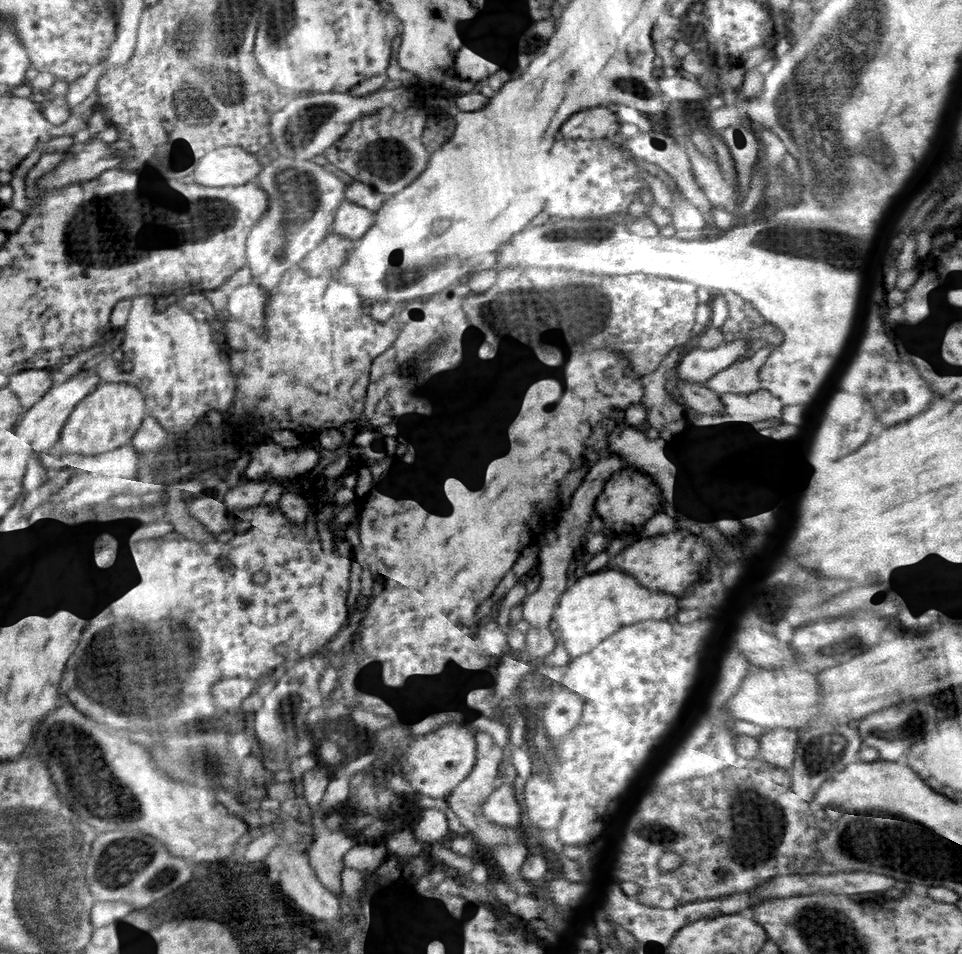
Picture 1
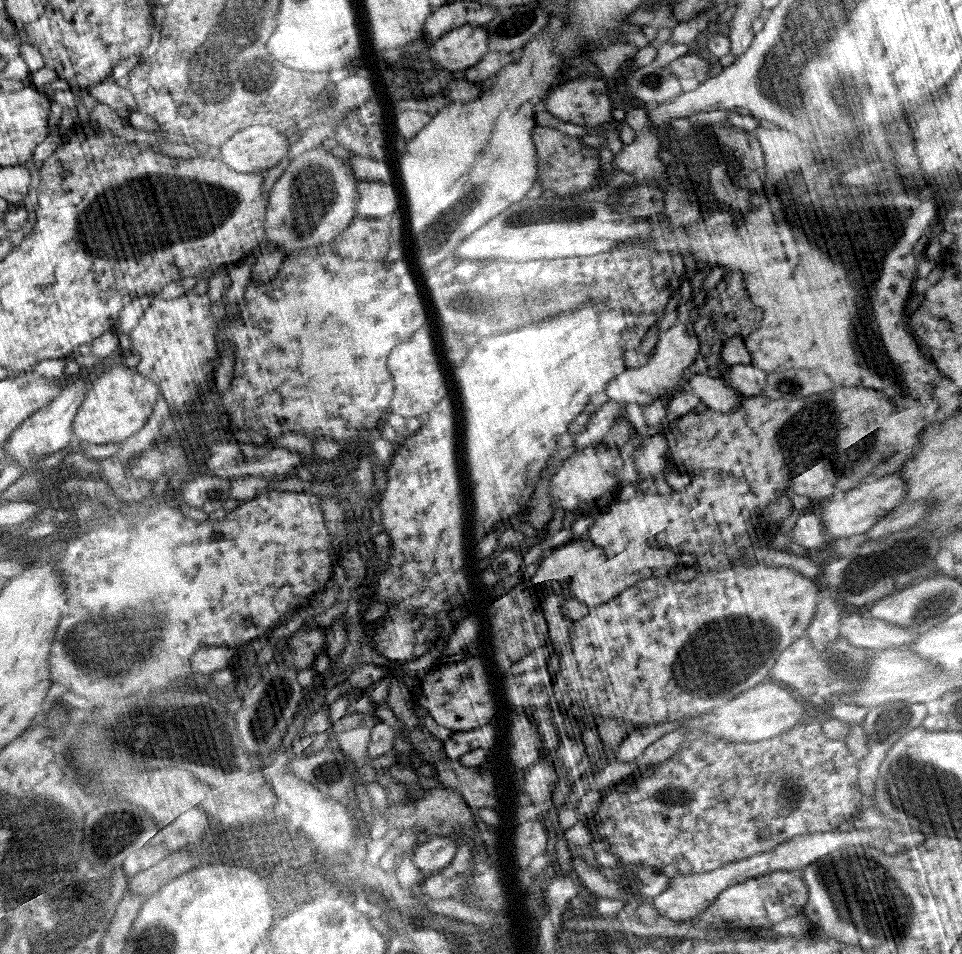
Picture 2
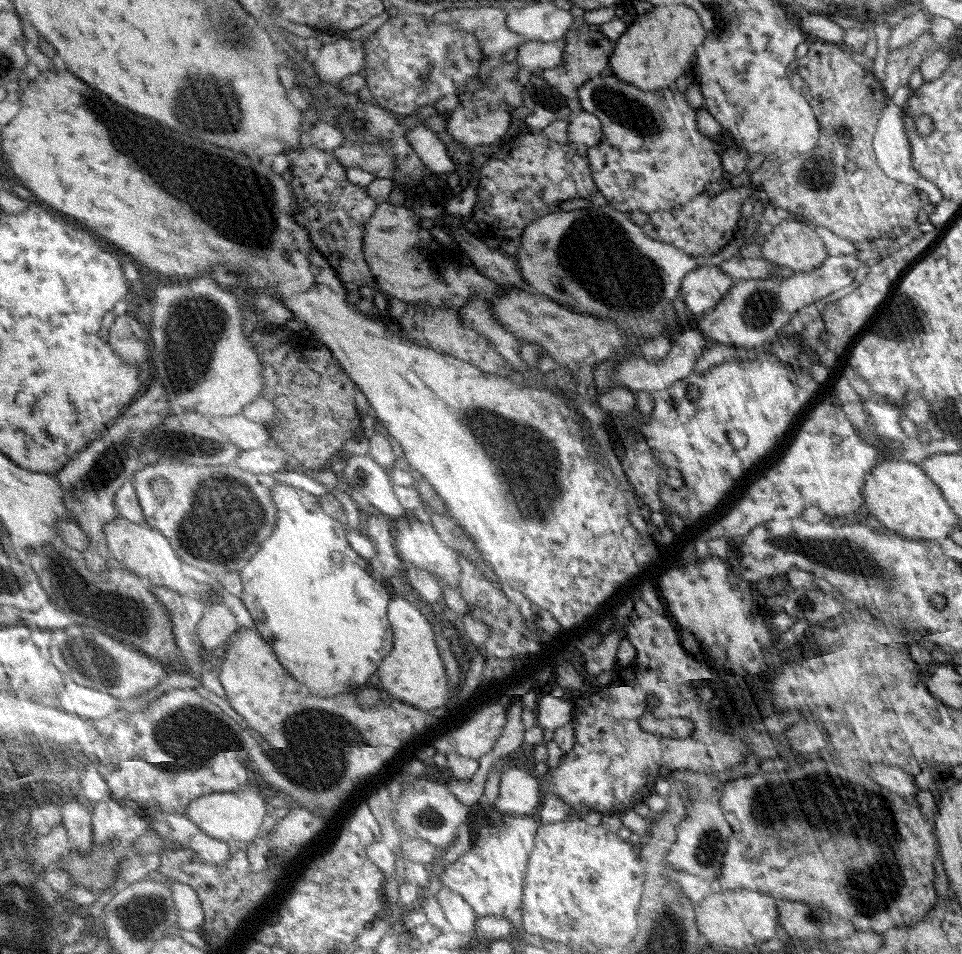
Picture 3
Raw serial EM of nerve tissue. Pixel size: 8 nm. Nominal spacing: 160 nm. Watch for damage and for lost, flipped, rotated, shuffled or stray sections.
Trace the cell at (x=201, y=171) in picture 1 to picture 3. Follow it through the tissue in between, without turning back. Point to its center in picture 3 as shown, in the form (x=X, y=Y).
(x=794, y=245)

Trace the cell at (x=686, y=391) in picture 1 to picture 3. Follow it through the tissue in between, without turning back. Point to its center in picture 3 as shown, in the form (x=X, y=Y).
(x=263, y=461)

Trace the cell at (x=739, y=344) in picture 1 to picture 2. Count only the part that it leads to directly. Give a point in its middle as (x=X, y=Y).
(x=677, y=351)

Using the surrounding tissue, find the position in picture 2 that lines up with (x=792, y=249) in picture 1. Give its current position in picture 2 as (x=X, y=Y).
(x=772, y=221)

